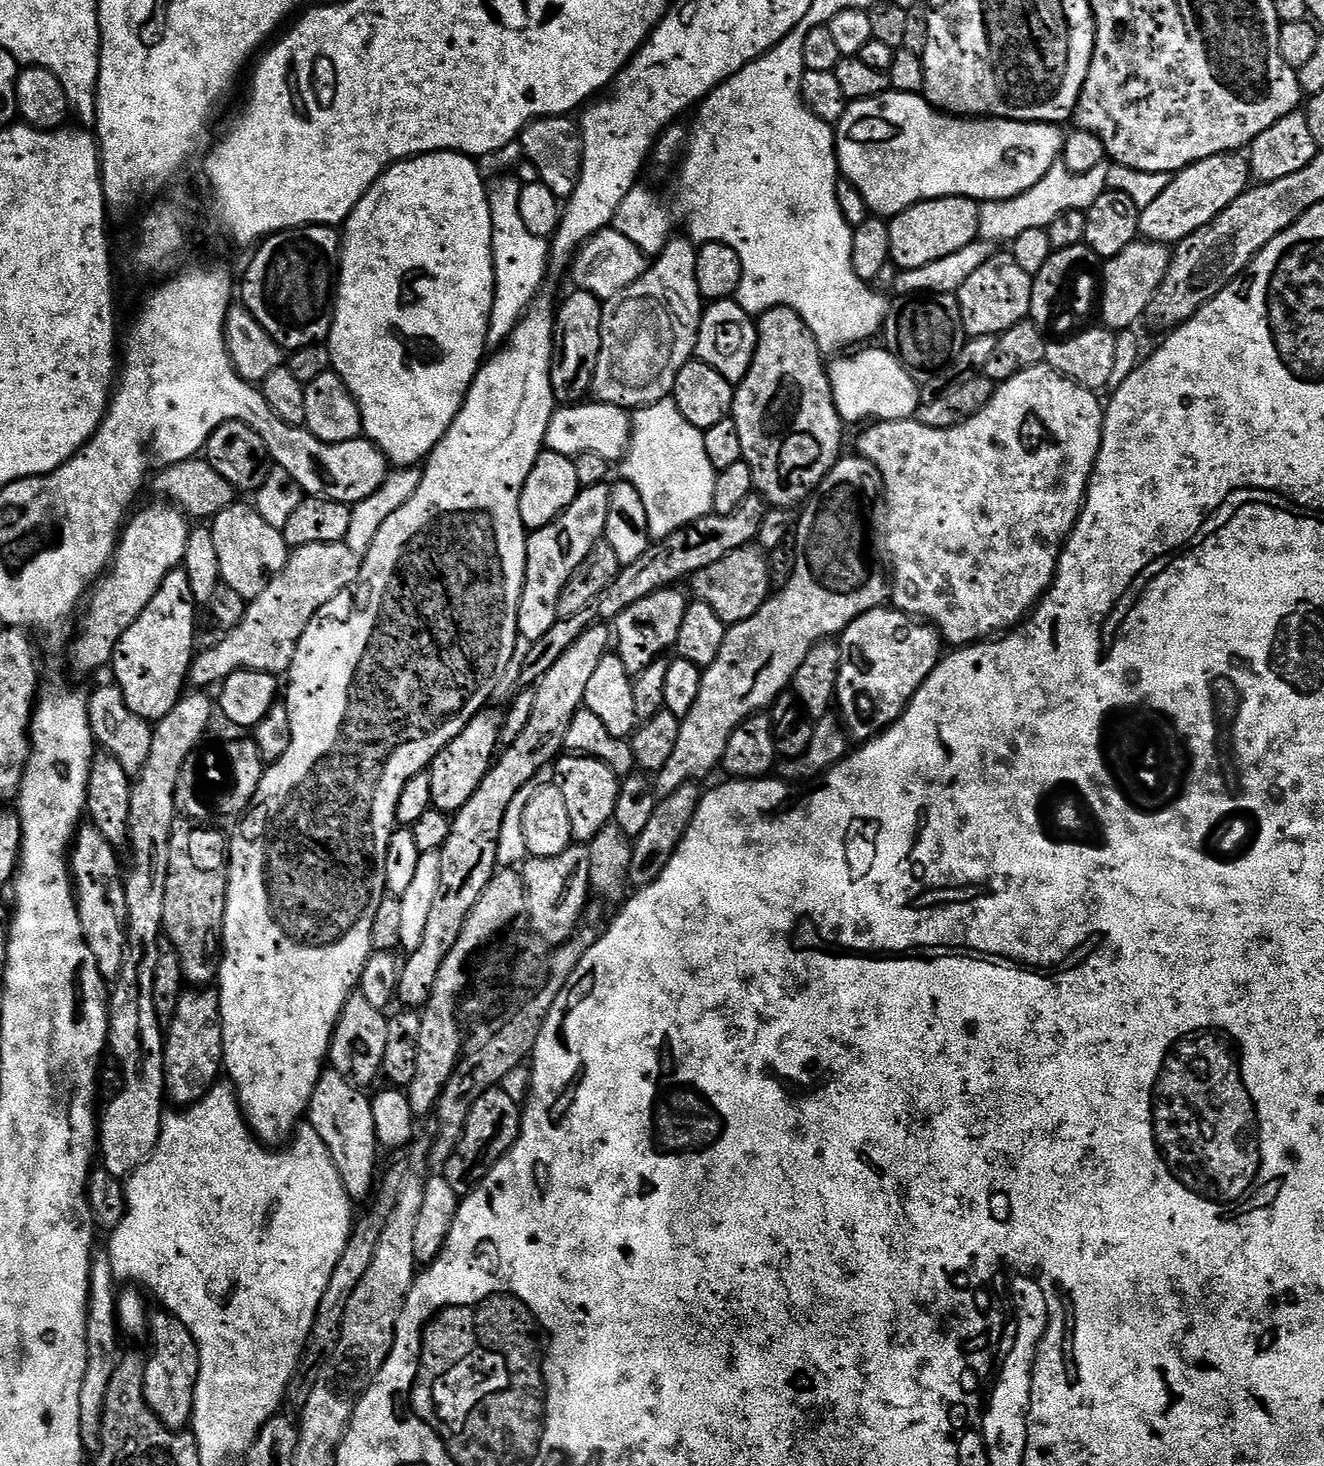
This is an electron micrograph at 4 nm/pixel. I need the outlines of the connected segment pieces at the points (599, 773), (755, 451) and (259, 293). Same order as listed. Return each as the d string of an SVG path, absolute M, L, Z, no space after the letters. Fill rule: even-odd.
M575 754L561 755L555 761L555 768L554 783L558 790L562 790L562 798L566 801L572 839L576 842L590 841L594 834L598 834L598 830L602 830L616 819L621 777L616 776L601 760Z
M771 308L759 317L756 333L758 334L758 342L756 343L756 353L754 354L754 362L750 366L750 370L746 374L746 378L740 384L735 385L734 391L736 397L732 403L731 420L738 426L738 435L742 441L742 454L744 461L750 466L750 474L752 475L753 489L759 495L763 496L764 500L774 508L795 509L797 506L803 505L808 497L816 491L818 485L826 478L826 474L830 474L832 467L836 465L836 461L841 459L842 451L840 447L844 444L844 431L846 425L840 419L838 410L834 406L834 398L832 397L832 387L828 381L828 370L826 360L823 360L820 341L814 338L814 334L806 326L804 319L796 313L795 308Z
M303 224L300 228L285 228L283 232L276 232L255 249L257 252L244 272L244 285L241 288L239 285L238 292L244 295L243 307L250 310L262 330L266 330L266 334L270 334L270 338L274 338L274 342L278 342L281 348L291 350L327 341L332 329L341 247L342 236L335 227Z

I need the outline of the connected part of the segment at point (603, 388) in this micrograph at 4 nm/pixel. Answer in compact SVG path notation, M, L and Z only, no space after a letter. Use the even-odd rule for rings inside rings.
M669 239L667 246L649 263L646 274L642 274L638 282L626 286L626 290L616 292L614 298L603 301L602 350L598 354L598 370L594 370L591 390L591 395L599 403L635 410L669 399L678 378L678 370L682 370L682 366L693 359L702 315L702 297L696 277L698 248L691 239L683 239Z

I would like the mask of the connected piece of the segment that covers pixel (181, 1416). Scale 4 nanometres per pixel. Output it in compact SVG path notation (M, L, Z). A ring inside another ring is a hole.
M167 1310L153 1311L150 1316L150 1336L152 1332L152 1353L147 1353L144 1366L144 1397L154 1415L167 1428L184 1430L191 1425L194 1410L194 1390L200 1373L200 1347L194 1342L190 1330L176 1316Z

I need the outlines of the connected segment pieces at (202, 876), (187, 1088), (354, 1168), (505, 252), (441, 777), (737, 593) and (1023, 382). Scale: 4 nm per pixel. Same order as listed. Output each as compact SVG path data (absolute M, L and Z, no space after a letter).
M188 818L177 819L172 826L172 836L168 840L168 873L166 874L166 902L164 903L164 931L163 935L174 946L174 950L180 959L180 969L185 981L192 986L208 986L217 979L220 974L220 962L222 959L222 941L224 938L224 915L226 914L226 894L228 893L228 853L229 841L216 828L207 828L204 822L193 822Z
M184 990L174 1010L171 1020L166 1024L164 1042L164 1090L169 1101L176 1106L191 1106L199 1102L209 1092L213 1084L222 1076L224 1063L224 1039L220 1025L220 997L212 990Z
M334 1071L320 1073L320 1081L314 1086L314 1094L308 1103L306 1120L311 1131L326 1142L326 1150L342 1178L342 1186L353 1201L360 1202L372 1188L372 1171L376 1168L376 1131L372 1102L367 1091L356 1088L346 1078Z
M505 174L493 176L485 185L487 200L490 202L491 228L492 228L492 260L495 262L495 298L491 307L491 316L488 319L487 340L489 347L496 348L507 340L509 334L516 328L517 322L528 309L541 291L541 284L550 266L550 246L547 240L540 239L531 234L523 225L522 214L519 213L519 199L523 183L517 181L515 175Z
M485 710L477 714L450 742L446 742L446 746L433 758L427 769L433 808L455 814L462 810L462 806L466 806L466 802L470 802L470 798L474 798L474 790L482 786L482 778L486 778L497 759L501 727L501 717L496 717L491 710Z
M759 547L739 548L726 554L726 558L714 562L714 566L706 566L706 570L698 570L691 577L690 585L696 591L695 599L701 604L710 606L718 618L726 626L746 622L763 604L770 599L773 591L772 579L768 573L768 557Z
M1042 363L1003 381L986 407L974 414L974 418L953 428L934 430L930 426L922 426L915 418L882 420L865 427L868 429L860 436L858 452L875 466L884 483L883 503L888 504L888 552L892 555L892 568L896 571L896 581L893 579L890 584L890 600L899 611L931 624L952 646L983 642L993 634L1017 627L1031 613L1056 577L1060 550L1065 540L1072 535L1072 527L1084 508L1084 497L1088 494L1088 483L1092 477L1092 467L1096 465L1104 429L1105 405L1102 400L1100 404L1096 396L1099 395L1093 389L1075 384L1061 372L1049 368L1047 363Z

